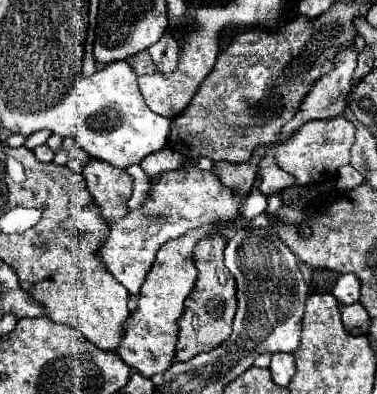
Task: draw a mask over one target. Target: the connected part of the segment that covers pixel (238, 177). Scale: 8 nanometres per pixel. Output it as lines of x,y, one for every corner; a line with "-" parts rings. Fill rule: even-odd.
262,146
262,148
256,150
256,154
254,154
248,162
244,162
244,164
216,162
212,172
220,178
220,182
222,182
224,186
232,188
234,194
242,200
242,198
250,192
250,188
252,188
252,184
254,184
254,180
256,180
258,160
264,158
264,154
266,154
268,150
270,150
270,146

